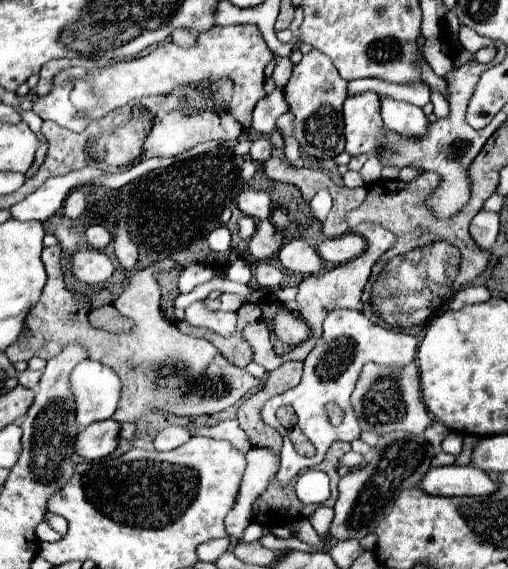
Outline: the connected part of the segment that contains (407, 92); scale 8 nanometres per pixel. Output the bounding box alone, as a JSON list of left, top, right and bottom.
[348,78,430,106]

